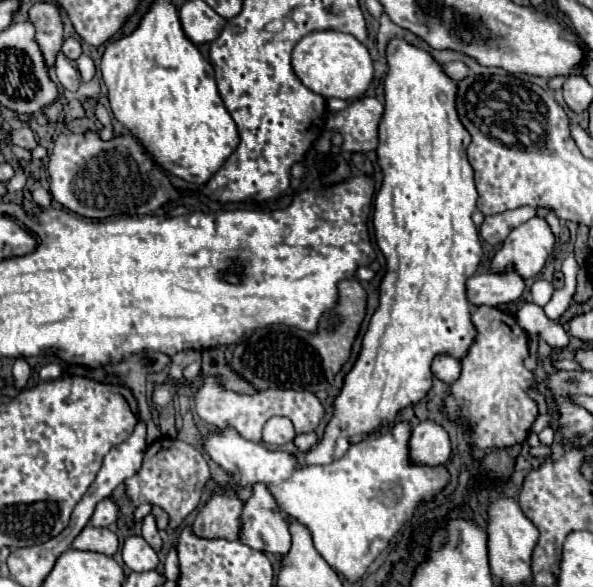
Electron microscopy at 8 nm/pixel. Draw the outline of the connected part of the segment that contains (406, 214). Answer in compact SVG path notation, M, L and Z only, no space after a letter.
M394 38L388 42L386 46L386 62L388 62L388 74L386 74L386 80L384 80L384 116L378 124L378 148L376 148L376 156L378 156L378 166L382 168L382 174L384 174L384 180L382 180L382 186L376 194L376 200L374 200L374 232L376 232L376 244L378 248L382 250L384 258L386 258L386 274L380 282L380 306L376 308L376 312L372 314L370 318L370 324L368 324L368 330L362 338L362 348L360 348L360 354L352 366L352 370L344 376L344 384L338 392L338 396L334 398L334 412L332 412L332 418L330 422L326 424L324 428L324 434L322 438L304 454L300 466L312 466L312 464L330 464L332 460L338 460L340 456L344 456L344 452L364 440L366 436L372 436L378 426L386 426L390 422L394 422L394 418L398 416L400 410L412 406L412 404L418 404L426 394L428 390L432 388L432 372L430 372L430 364L432 364L432 358L436 354L446 354L450 352L452 356L456 356L458 360L462 360L466 356L466 350L470 348L476 332L474 332L474 326L470 322L470 304L466 300L466 290L464 290L464 284L470 276L476 274L478 270L478 264L482 260L482 246L480 246L480 236L478 236L478 228L474 226L472 222L472 212L476 210L476 198L478 198L478 192L476 192L476 186L474 186L474 168L466 156L466 150L464 150L464 144L462 144L462 132L466 132L466 128L460 124L460 116L456 112L456 82L444 72L442 64L436 62L436 58L420 48L420 46L414 46L410 44L408 40L402 40L402 38Z

